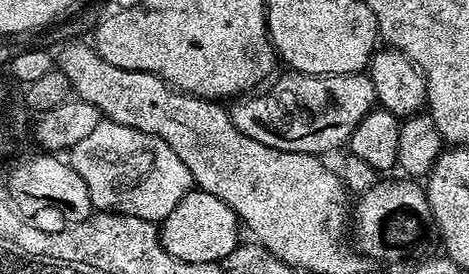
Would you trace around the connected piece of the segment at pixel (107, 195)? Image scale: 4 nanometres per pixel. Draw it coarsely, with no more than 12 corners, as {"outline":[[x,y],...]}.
{"outline":[[102,119],[69,165],[94,210],[160,223],[194,188],[162,137]]}

